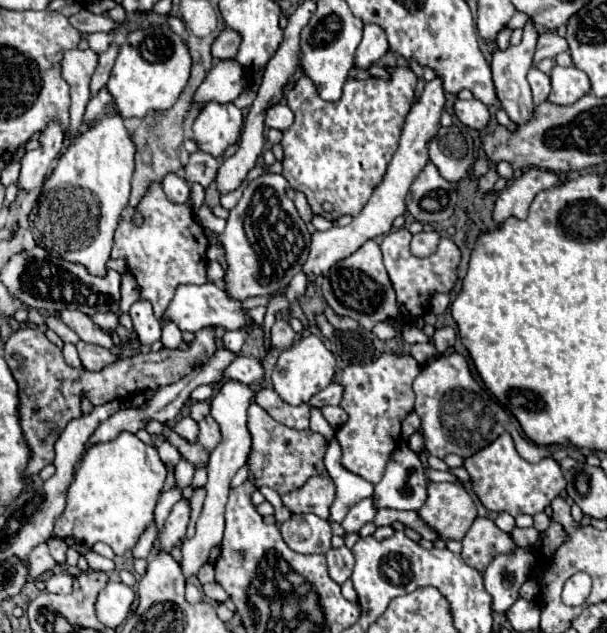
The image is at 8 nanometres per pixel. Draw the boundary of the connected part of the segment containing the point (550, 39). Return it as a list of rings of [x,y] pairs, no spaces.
[[[543,32],[537,42],[537,52],[535,52],[533,64],[541,62],[543,58],[555,58],[559,52],[567,52],[567,50],[569,50],[569,44],[563,36],[559,36],[557,32]]]

